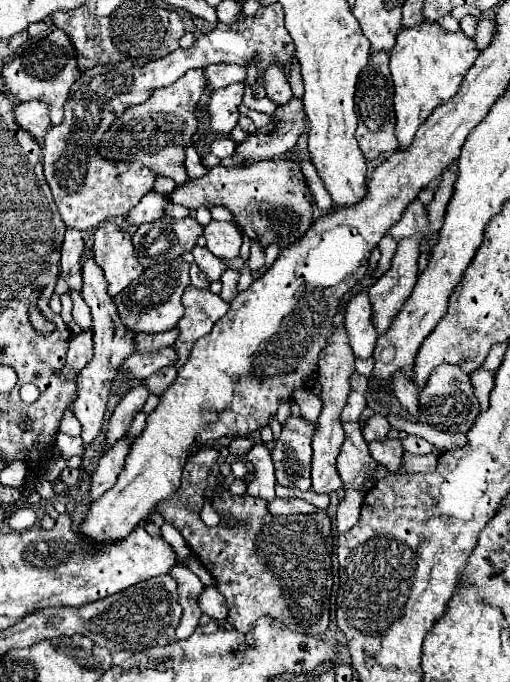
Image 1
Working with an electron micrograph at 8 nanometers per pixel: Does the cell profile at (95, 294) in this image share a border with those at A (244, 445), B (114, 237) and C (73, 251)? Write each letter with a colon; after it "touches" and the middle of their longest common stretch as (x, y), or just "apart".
A: apart
B: touches (102, 274)
C: touches (81, 271)

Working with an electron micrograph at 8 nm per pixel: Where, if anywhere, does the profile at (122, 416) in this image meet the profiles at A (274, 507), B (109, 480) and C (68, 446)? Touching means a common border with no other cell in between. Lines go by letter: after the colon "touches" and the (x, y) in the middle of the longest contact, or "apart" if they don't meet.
A: apart
B: touches (115, 444)
C: apart

